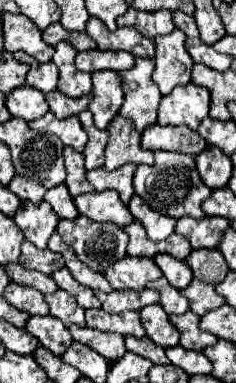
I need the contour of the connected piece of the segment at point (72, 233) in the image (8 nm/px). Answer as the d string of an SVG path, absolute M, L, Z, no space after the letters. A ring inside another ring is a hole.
M80 215L72 221L60 221L58 233L76 251L78 259L94 271L104 273L110 263L126 257L126 233L112 223L90 223Z

